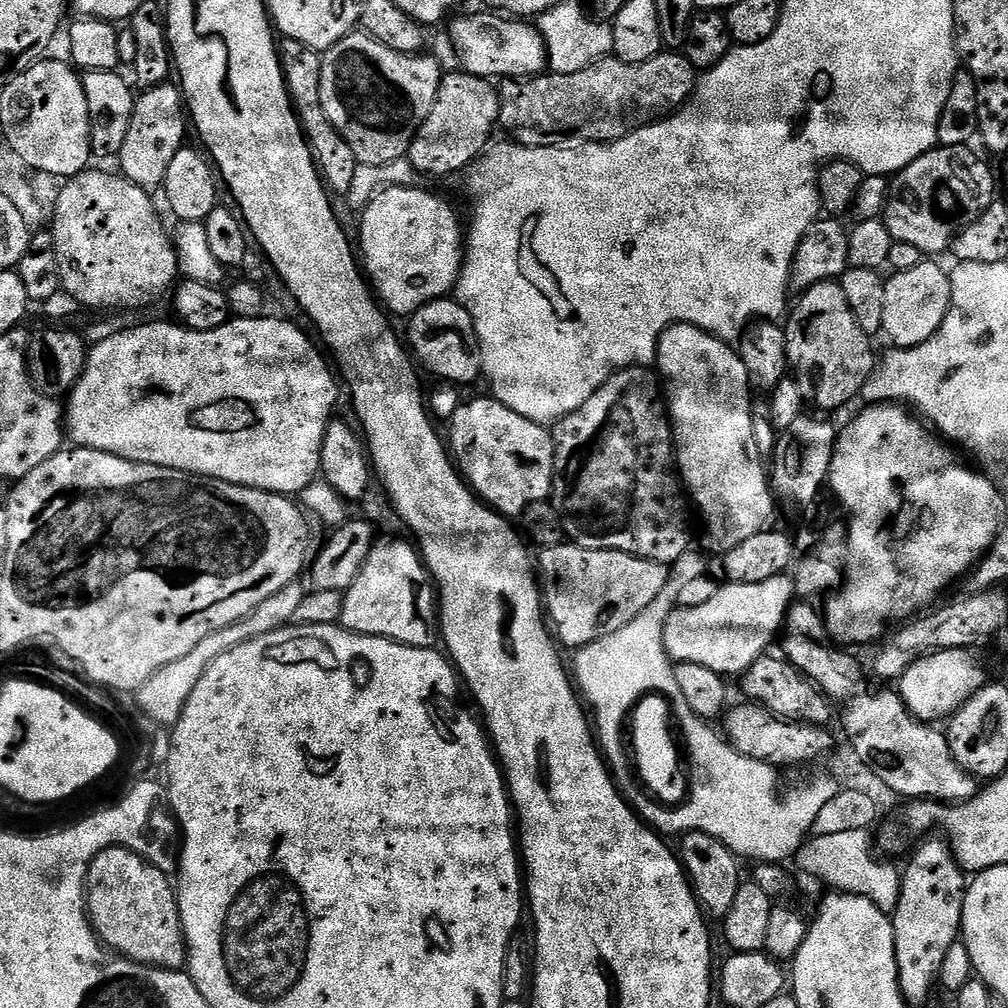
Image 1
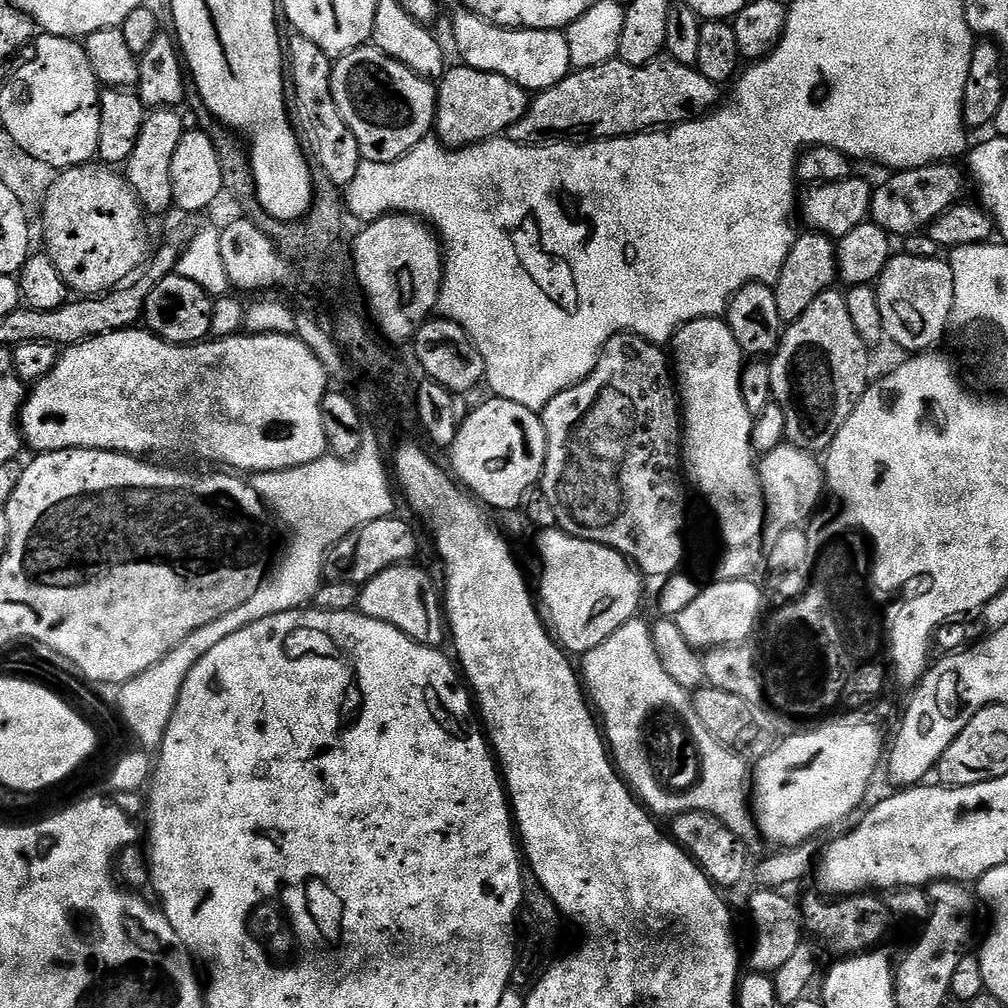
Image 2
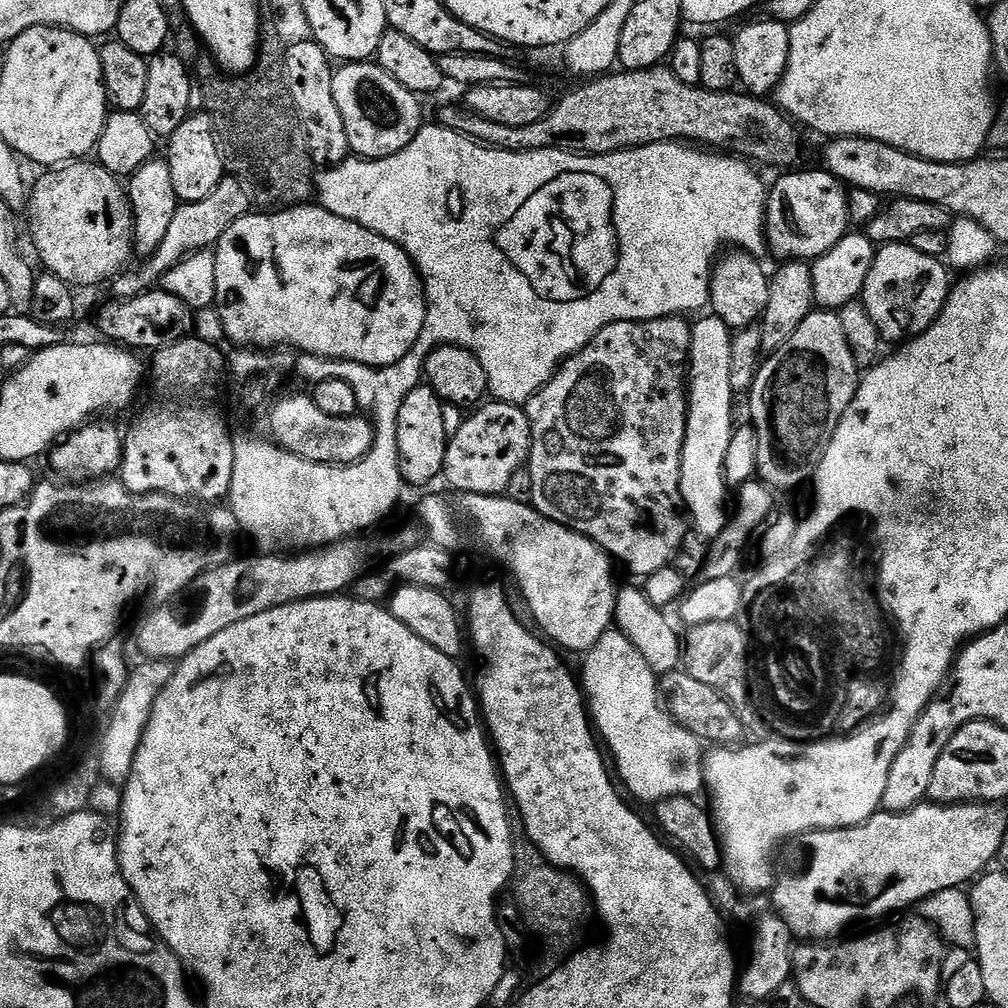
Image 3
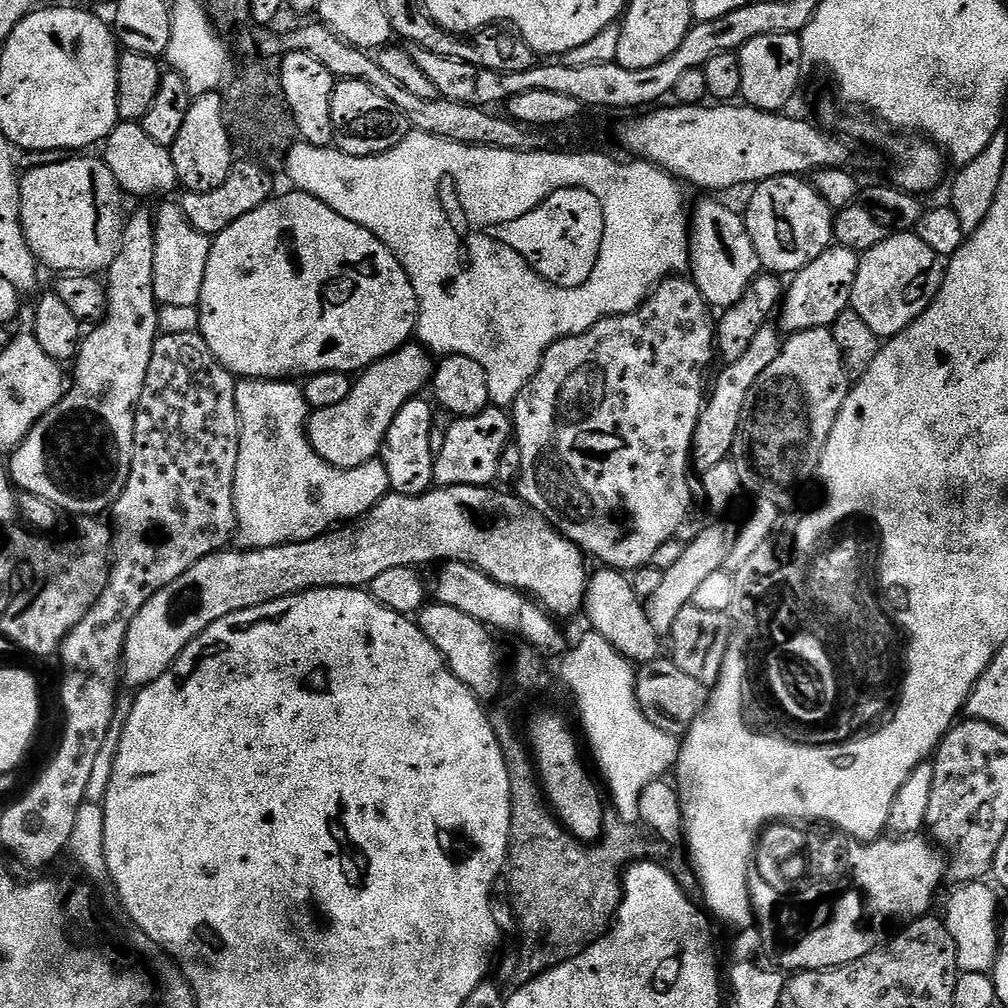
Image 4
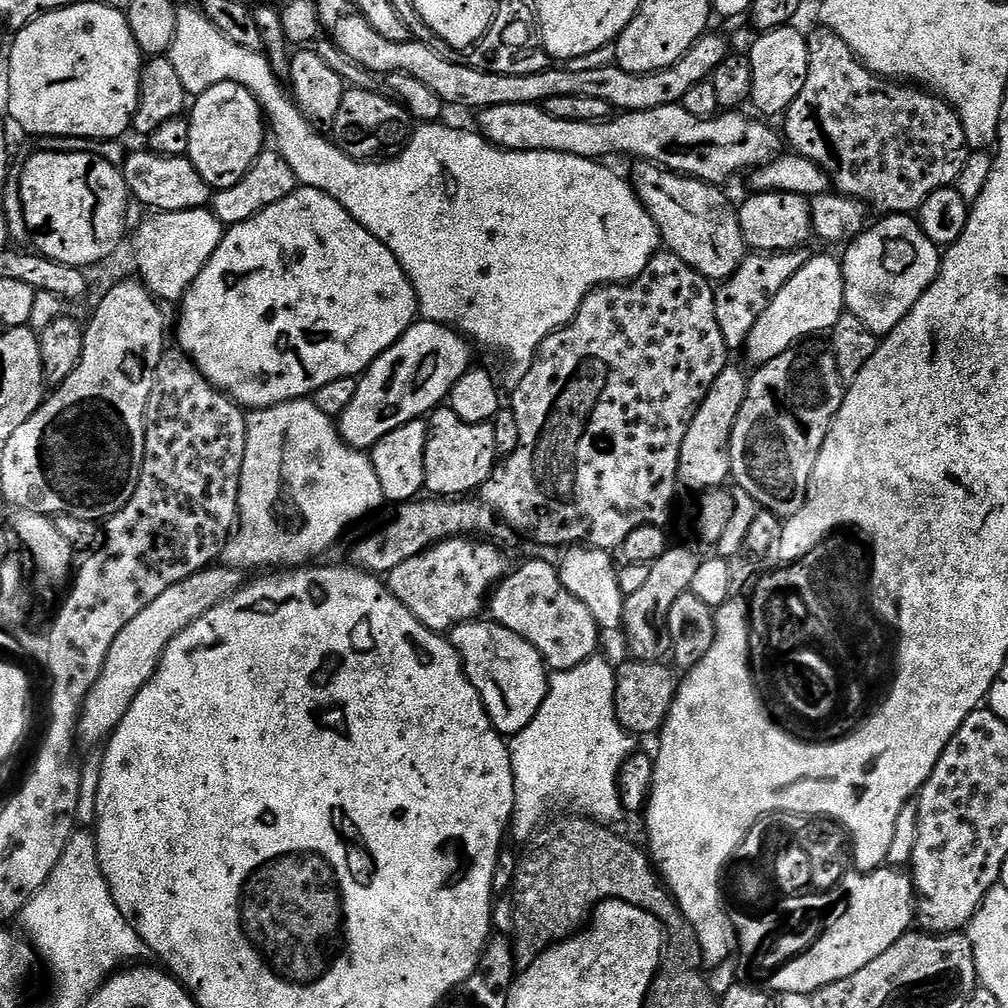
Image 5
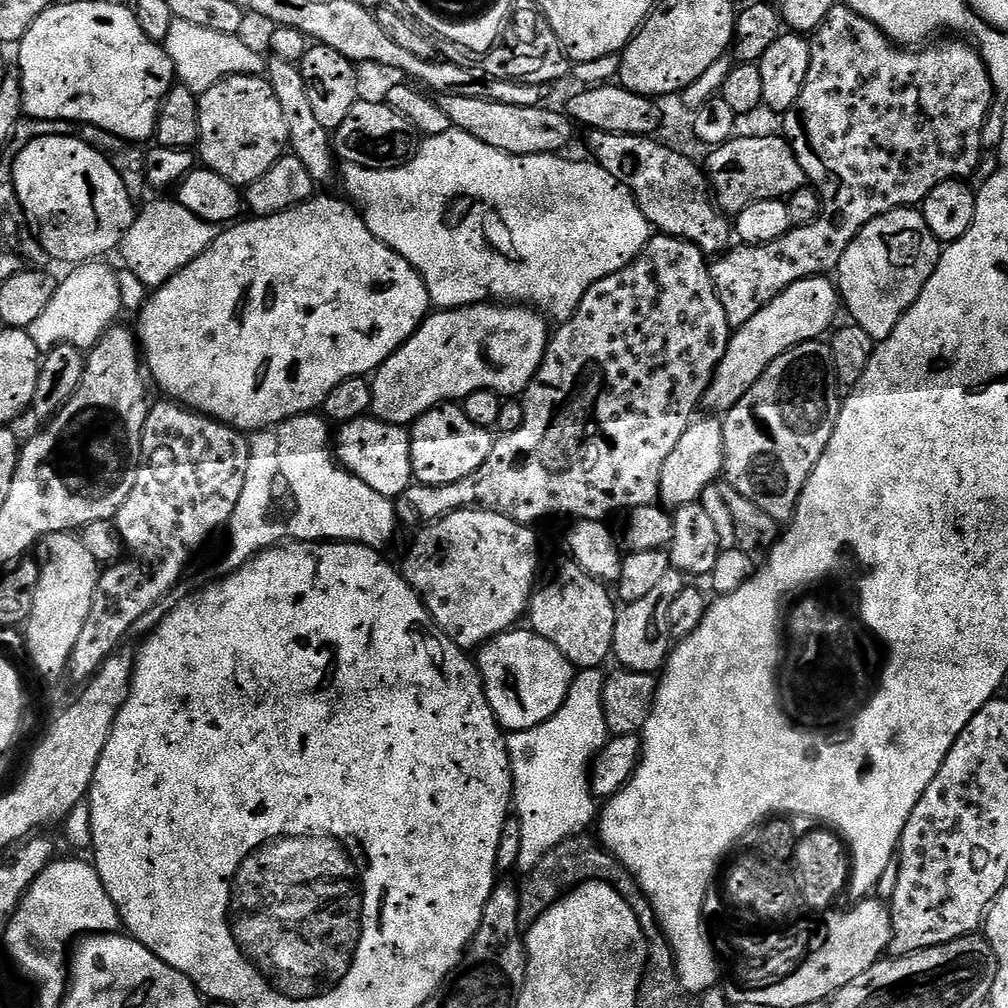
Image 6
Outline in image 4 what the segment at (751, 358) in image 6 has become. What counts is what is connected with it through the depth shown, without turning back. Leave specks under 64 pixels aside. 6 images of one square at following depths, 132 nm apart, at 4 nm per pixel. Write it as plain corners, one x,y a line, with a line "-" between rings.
833,246
818,258
811,260
804,269
791,277
778,312
778,324
785,333
805,332
815,328
831,328
832,323
850,307
852,291
858,274
860,256
849,248

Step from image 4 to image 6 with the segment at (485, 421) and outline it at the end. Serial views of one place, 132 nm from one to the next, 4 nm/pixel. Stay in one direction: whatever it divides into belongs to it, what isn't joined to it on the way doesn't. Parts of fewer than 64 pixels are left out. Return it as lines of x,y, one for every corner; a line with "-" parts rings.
459,403
440,404
423,412
410,428
410,462
415,483
449,484
474,474
474,470
490,458
493,439
489,429
474,426
474,422
466,418

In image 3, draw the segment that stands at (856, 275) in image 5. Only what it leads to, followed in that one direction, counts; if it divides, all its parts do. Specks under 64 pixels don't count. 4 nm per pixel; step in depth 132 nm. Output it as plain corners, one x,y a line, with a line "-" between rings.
908,242
886,244
877,251
862,299
885,341
907,342
914,336
921,336
937,320
950,291
947,271
943,259
922,254
922,250
914,250

